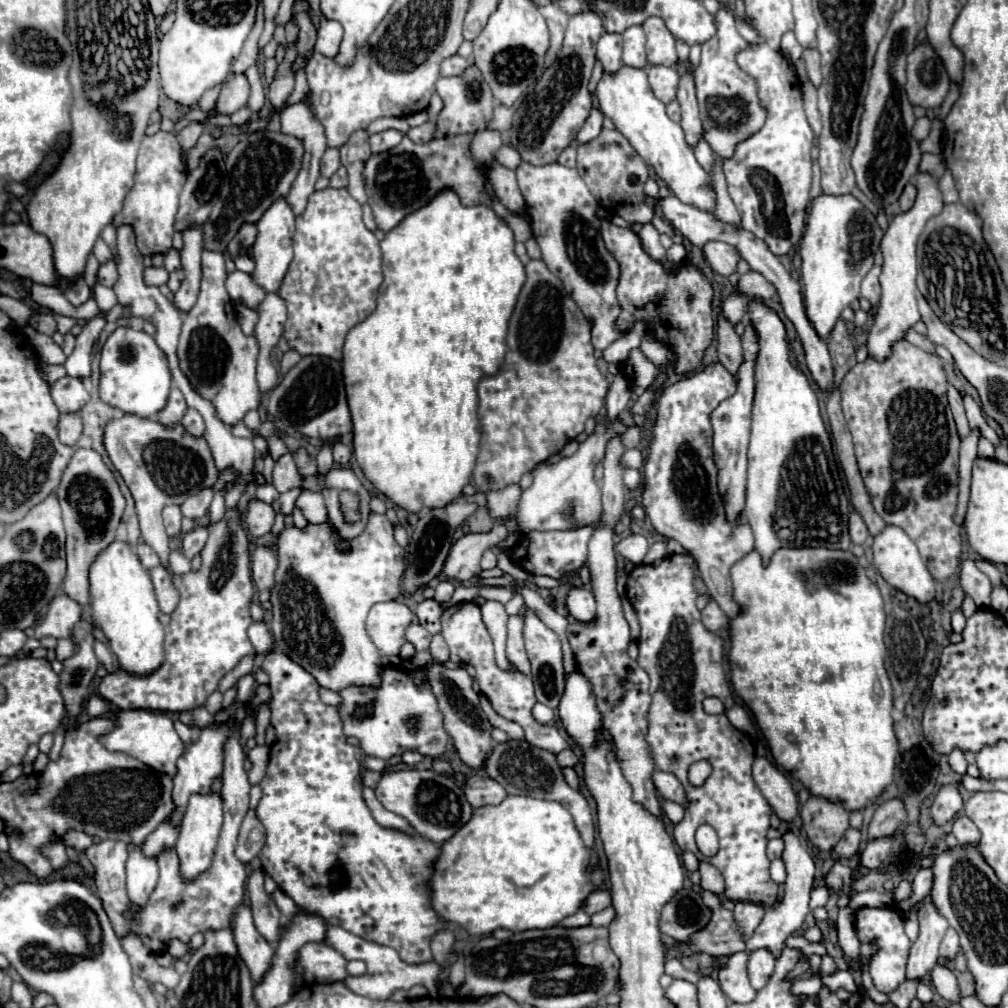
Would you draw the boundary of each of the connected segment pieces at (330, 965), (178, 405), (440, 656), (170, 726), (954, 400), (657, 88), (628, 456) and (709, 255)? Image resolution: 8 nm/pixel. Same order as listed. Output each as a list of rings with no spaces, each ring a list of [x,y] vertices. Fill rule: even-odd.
[[[306,944],[298,964],[308,982],[338,982],[348,976],[348,960],[328,944]]]
[[[172,386],[170,396],[168,396],[168,402],[166,402],[164,410],[158,412],[156,418],[158,418],[160,424],[164,424],[164,426],[172,426],[172,424],[178,424],[178,422],[182,420],[186,408],[188,408],[188,406],[184,404],[184,396],[182,396],[182,392],[180,392],[176,386]]]
[[[436,634],[432,638],[430,652],[432,652],[432,656],[434,656],[436,662],[446,662],[448,660],[448,646],[446,646],[446,642],[444,642],[444,638],[440,634]]]
[[[142,708],[134,712],[114,710],[114,720],[116,720],[116,726],[112,728],[112,732],[100,736],[100,742],[104,744],[104,748],[108,748],[110,752],[130,754],[158,772],[166,772],[170,776],[176,774],[176,760],[184,752],[184,742],[176,734],[174,722],[166,712],[154,712],[154,710],[142,710]]]
[[[948,384],[948,402],[950,402],[950,408],[954,412],[958,434],[960,434],[960,438],[964,438],[970,432],[970,426],[968,426],[968,420],[966,420],[966,414],[964,414],[962,396],[960,396],[960,392],[952,384]]]
[[[648,66],[646,76],[650,82],[650,88],[658,100],[664,104],[672,102],[676,98],[676,88],[678,88],[678,72],[676,68],[670,66]]]
[[[632,448],[624,452],[624,468],[642,468],[642,452]]]
[[[710,240],[704,244],[702,252],[714,272],[718,272],[722,276],[730,276],[736,270],[738,254],[730,244],[724,244],[720,240]]]

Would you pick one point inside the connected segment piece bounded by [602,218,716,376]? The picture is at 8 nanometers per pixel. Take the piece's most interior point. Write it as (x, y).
(677, 305)

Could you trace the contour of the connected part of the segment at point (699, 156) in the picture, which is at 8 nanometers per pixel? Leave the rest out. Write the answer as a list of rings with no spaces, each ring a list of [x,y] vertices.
[[[700,138],[694,144],[694,154],[696,154],[696,160],[710,172],[710,166],[712,166],[712,148],[710,148],[710,144],[704,138]]]

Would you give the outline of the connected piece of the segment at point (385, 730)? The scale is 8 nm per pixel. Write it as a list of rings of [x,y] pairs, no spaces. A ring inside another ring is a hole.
[[[390,666],[390,672],[378,686],[350,684],[348,688],[342,688],[338,692],[342,702],[336,706],[336,710],[340,712],[344,734],[358,738],[360,748],[368,756],[384,760],[396,754],[400,756],[404,750],[414,750],[430,758],[442,756],[448,744],[448,732],[444,730],[442,712],[438,708],[432,686],[428,680],[424,680],[422,686],[424,688],[420,688],[412,674],[408,674],[404,668]],[[410,718],[414,718],[414,724],[410,724]]]

